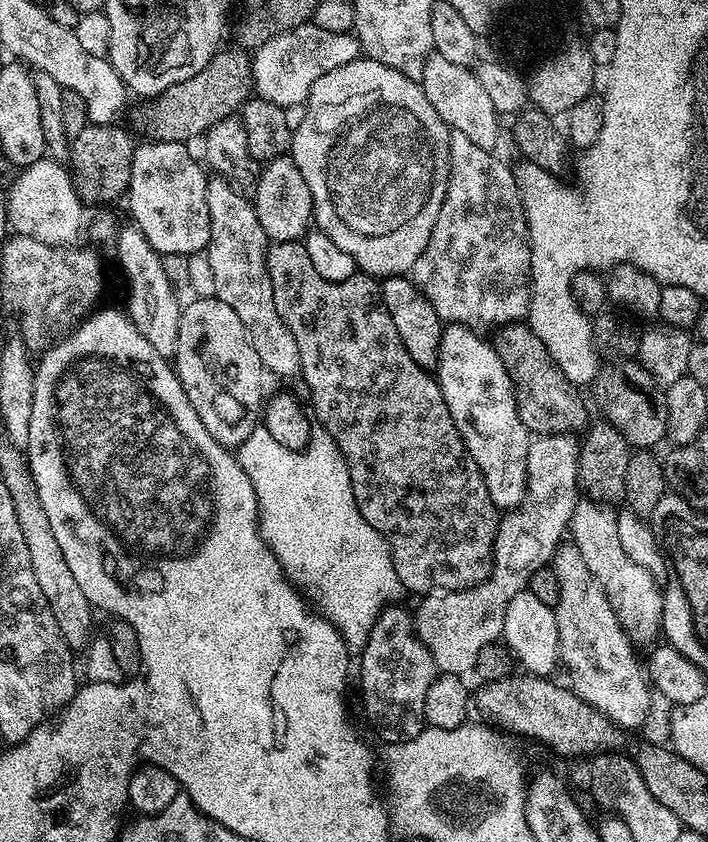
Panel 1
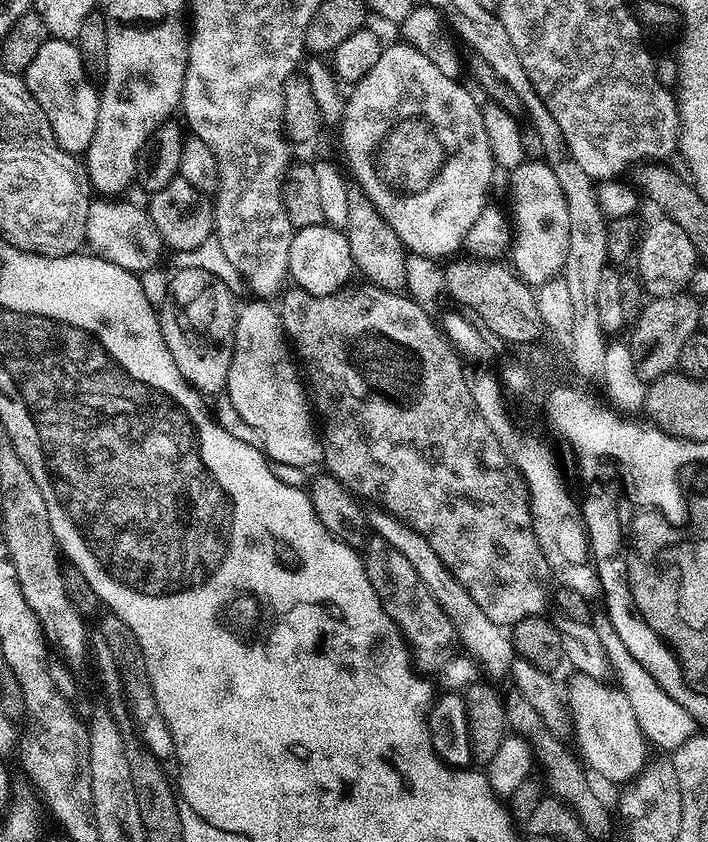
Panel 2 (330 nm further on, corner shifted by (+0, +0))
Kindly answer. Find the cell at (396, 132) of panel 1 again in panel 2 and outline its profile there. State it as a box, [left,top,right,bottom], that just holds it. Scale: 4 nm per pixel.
[338,42,494,258]

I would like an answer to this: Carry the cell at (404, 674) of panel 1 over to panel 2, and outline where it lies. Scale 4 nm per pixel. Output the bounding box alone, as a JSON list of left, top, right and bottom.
[362,535,458,674]

